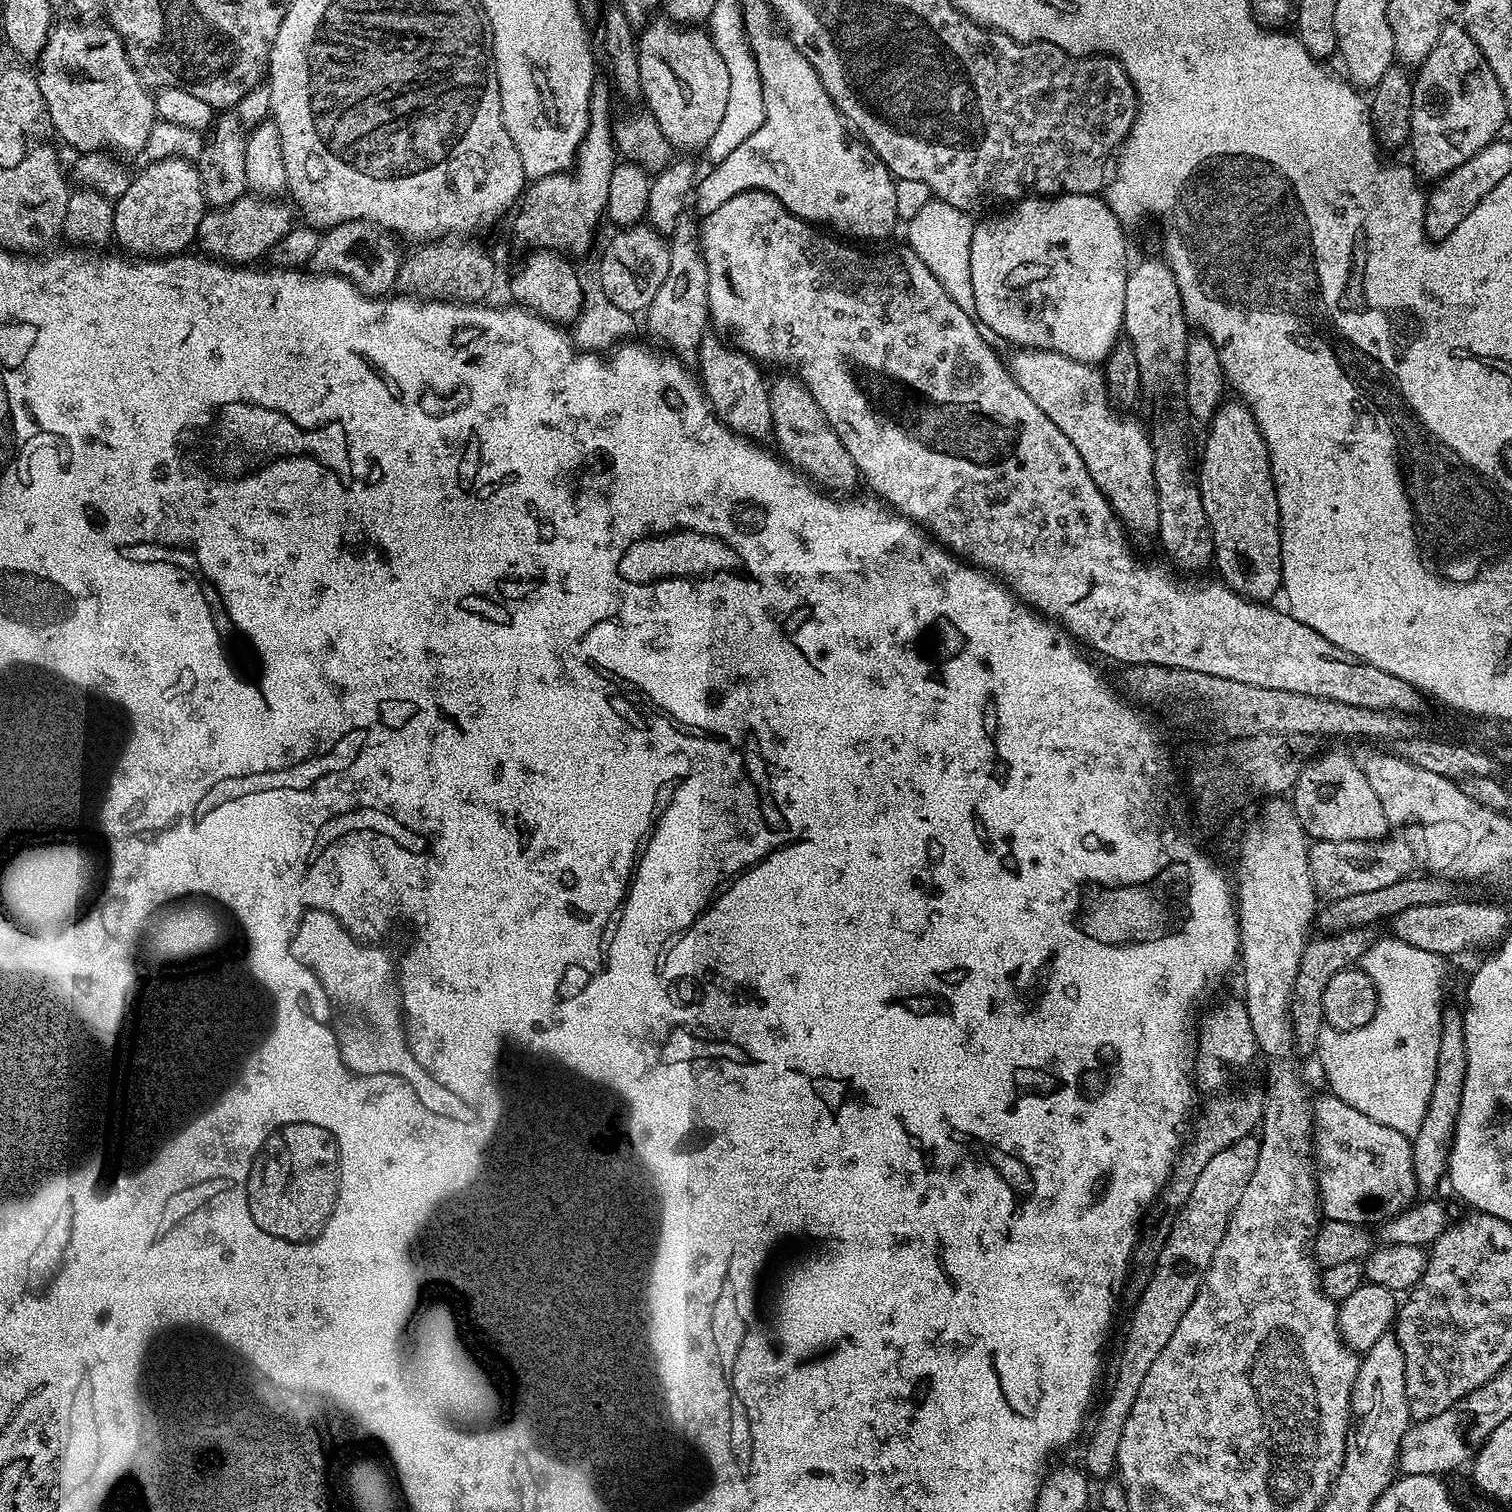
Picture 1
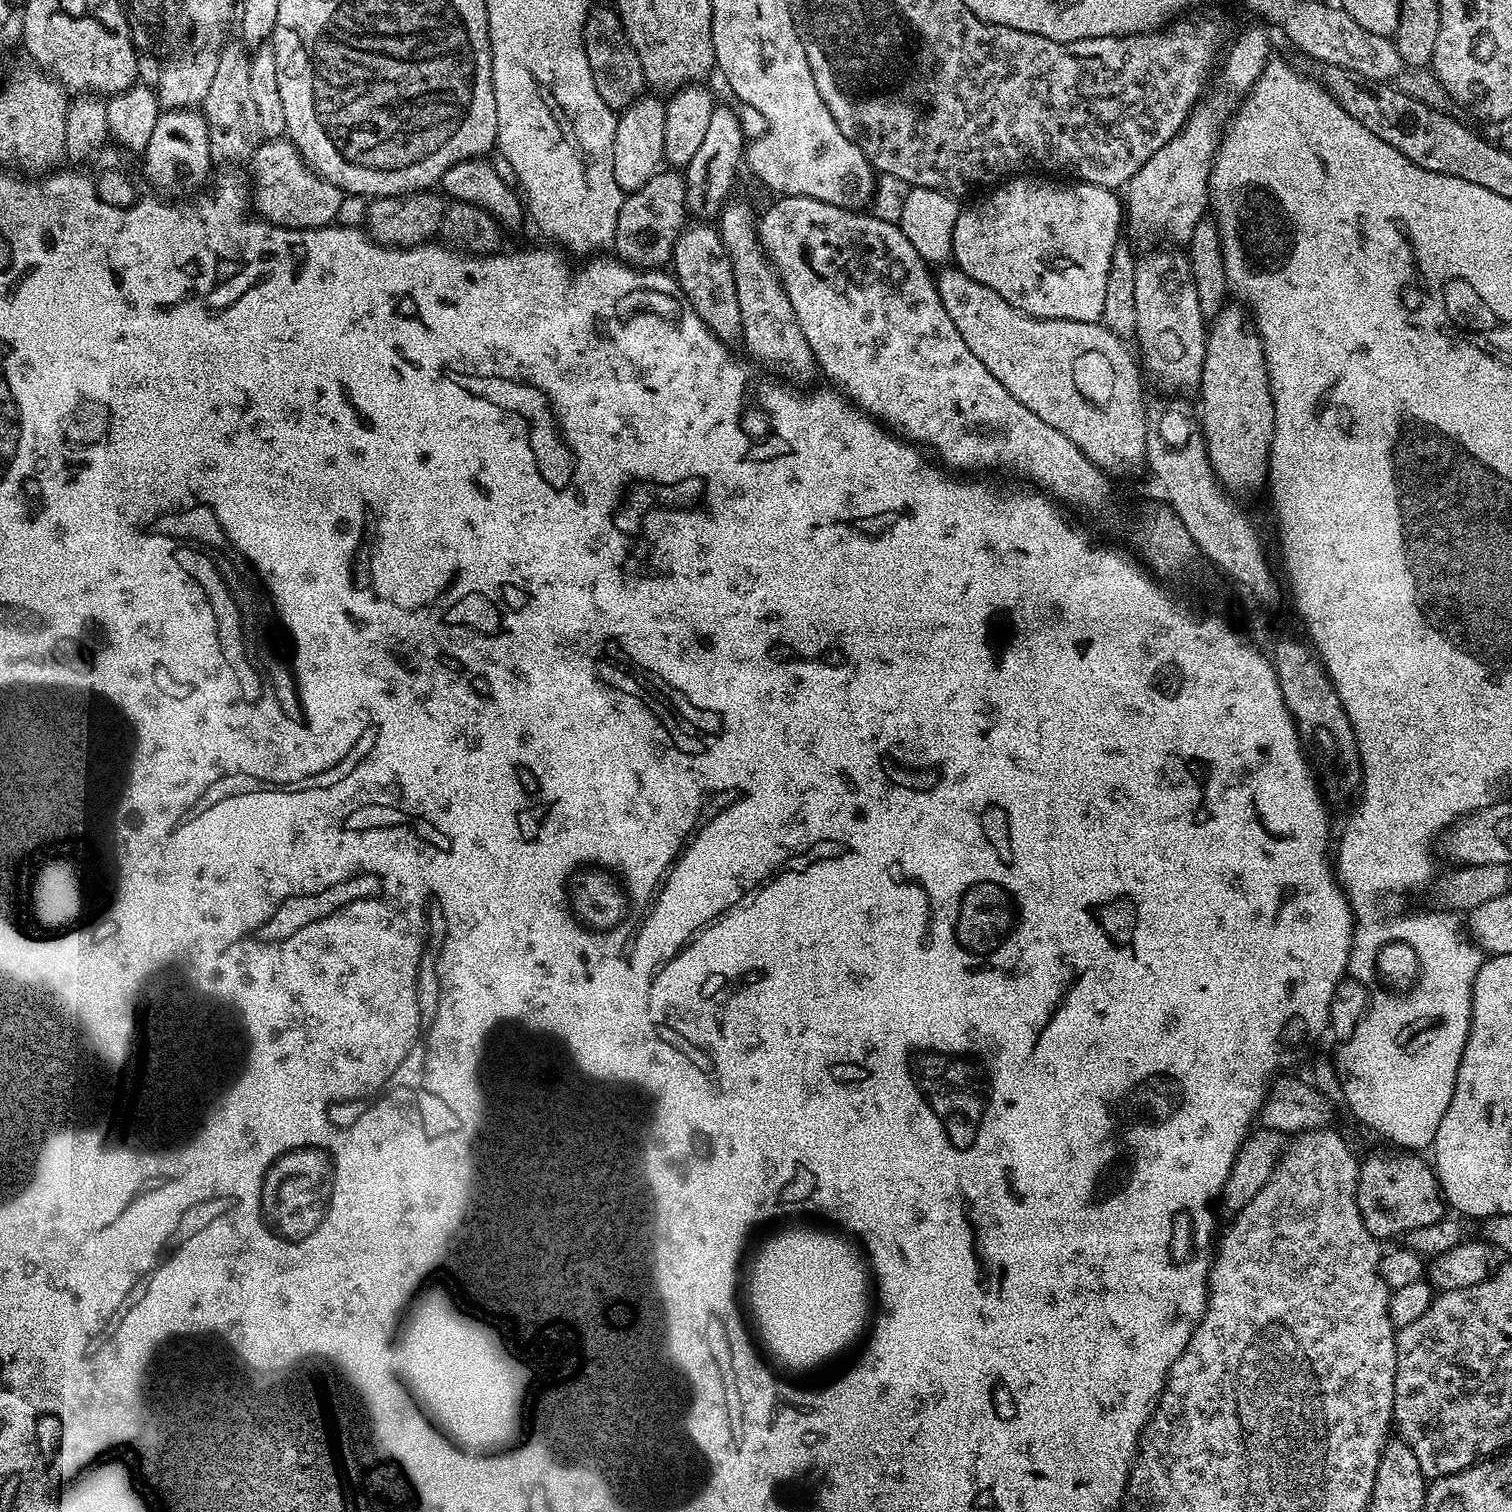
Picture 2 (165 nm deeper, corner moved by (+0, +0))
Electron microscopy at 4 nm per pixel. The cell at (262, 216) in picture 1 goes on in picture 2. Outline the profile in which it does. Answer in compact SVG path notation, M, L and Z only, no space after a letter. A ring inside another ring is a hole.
M268 138L254 150L250 161L250 200L261 220L283 228L326 228L336 224L345 193L309 168L287 138Z

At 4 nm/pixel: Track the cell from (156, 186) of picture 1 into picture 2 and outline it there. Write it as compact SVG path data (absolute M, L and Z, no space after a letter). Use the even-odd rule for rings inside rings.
M169 108L161 111L154 126L154 134L150 134L150 142L143 150L142 159L149 182L154 187L161 188L156 190L161 193L195 193L209 179L208 171L214 168L203 111L196 108Z

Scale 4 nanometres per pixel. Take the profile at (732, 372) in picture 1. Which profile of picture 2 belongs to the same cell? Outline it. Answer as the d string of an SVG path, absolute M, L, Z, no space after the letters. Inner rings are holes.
M711 223L690 224L681 231L680 237L674 242L671 271L684 291L684 296L692 304L692 309L698 314L698 318L702 318L702 322L706 322L708 329L719 340L739 341L742 336L742 310L738 306L734 270L726 246L719 231Z

